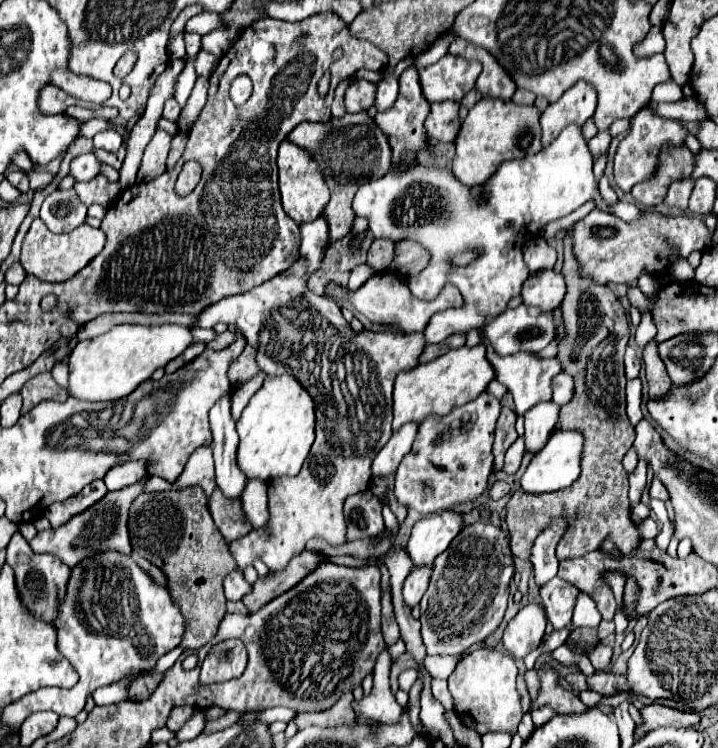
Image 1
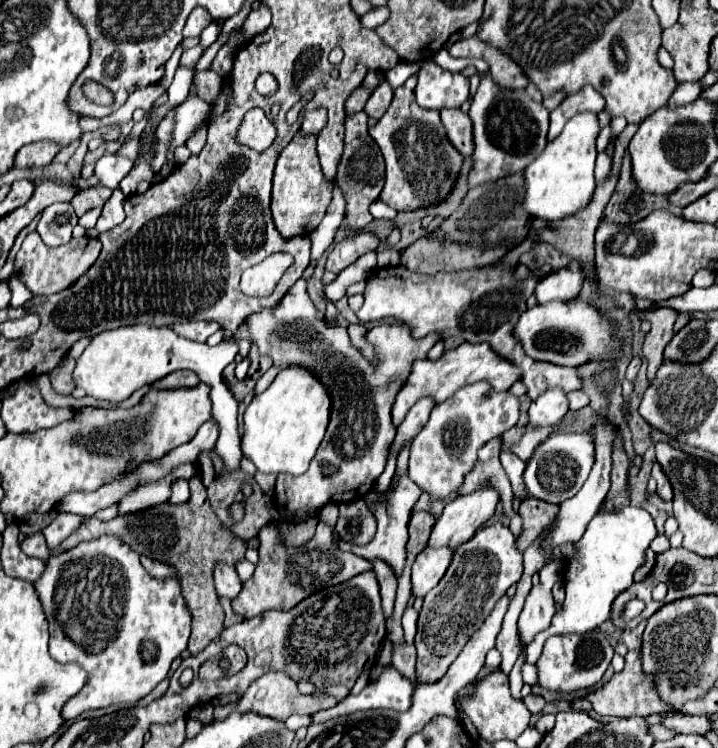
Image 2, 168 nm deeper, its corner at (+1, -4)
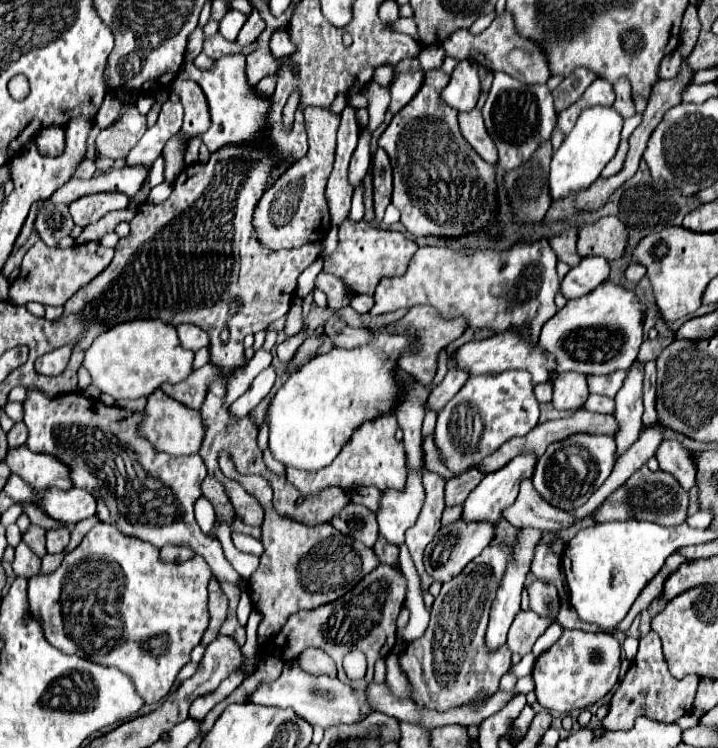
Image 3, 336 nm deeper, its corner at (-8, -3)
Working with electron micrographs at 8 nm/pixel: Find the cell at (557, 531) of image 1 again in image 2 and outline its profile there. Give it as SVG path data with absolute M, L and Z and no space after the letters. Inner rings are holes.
M604 418L598 422L598 426L596 426L596 462L592 466L592 472L590 472L588 480L584 482L584 488L580 488L580 492L576 496L572 496L572 500L564 500L564 504L560 504L560 512L558 512L558 516L554 520L554 526L546 532L542 544L540 544L540 550L544 554L544 564L550 564L552 562L552 550L556 546L566 544L566 542L576 542L584 534L588 522L596 516L596 512L598 512L598 508L600 508L600 504L602 504L608 488L610 488L612 430L614 430L614 424L612 422L606 420L606 424L604 424Z

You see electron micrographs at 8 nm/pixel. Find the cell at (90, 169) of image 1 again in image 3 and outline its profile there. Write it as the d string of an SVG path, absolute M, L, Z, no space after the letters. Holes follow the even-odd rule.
M165 101L157 123L147 129L147 133L141 137L141 141L135 145L135 149L125 157L125 163L127 165L155 163L155 159L161 155L165 143L181 129L181 123L183 123L181 103Z

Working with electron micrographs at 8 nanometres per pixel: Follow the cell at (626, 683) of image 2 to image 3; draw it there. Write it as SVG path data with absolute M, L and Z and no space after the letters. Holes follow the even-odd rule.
M649 631L645 637L639 639L639 653L633 659L625 679L621 681L619 689L615 691L611 699L609 713L603 719L603 729L627 731L633 727L637 717L649 717L661 723L675 723L679 717L691 715L697 685L699 685L697 675L687 675L685 679L679 681L669 673L667 663L663 659L663 651L661 651L661 641L653 631Z

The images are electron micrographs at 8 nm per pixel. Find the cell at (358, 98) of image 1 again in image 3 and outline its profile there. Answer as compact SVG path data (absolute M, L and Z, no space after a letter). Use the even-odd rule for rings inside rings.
M403 71L403 73L399 73L389 87L389 91L391 91L389 111L391 113L401 111L417 95L423 81L425 81L425 71Z

